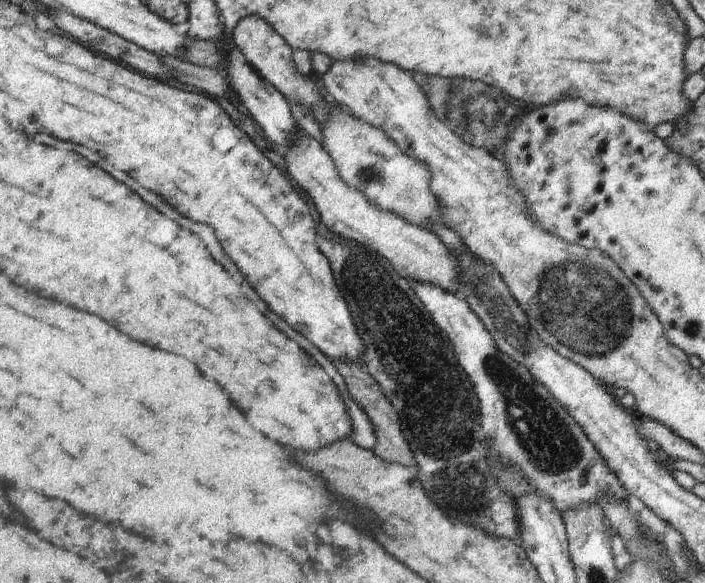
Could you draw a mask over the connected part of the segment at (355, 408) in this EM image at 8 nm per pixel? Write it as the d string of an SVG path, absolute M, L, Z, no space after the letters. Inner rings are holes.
M327 356L321 358L321 366L327 368L327 372L331 374L331 378L339 384L341 396L345 398L345 402L347 402L347 406L349 406L349 412L351 412L351 418L353 418L353 424L355 424L355 432L353 432L351 440L353 440L355 444L359 444L361 448L375 452L375 450L379 448L379 434L377 434L377 428L375 428L373 418L369 418L369 412L367 412L367 410L359 404L359 400L351 394L347 382L345 382L343 372L339 372L337 366L335 366Z

